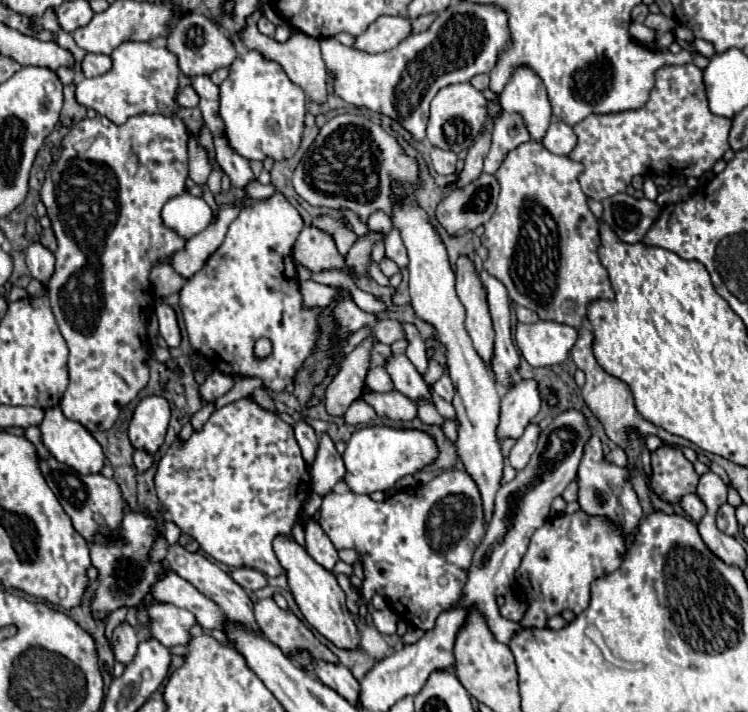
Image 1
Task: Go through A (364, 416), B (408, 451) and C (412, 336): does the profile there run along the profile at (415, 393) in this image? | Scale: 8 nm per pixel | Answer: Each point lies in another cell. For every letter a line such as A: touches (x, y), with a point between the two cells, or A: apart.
A: apart
B: apart
C: touches (413, 363)

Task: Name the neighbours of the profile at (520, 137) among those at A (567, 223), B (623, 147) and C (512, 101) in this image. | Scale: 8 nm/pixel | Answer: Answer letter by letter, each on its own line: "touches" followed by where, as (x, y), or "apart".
A: touches (510, 151)
B: apart
C: touches (522, 118)

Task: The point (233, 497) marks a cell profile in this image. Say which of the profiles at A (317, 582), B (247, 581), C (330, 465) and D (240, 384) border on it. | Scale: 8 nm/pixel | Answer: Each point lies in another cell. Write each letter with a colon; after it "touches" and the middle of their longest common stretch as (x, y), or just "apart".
A: touches (275, 552)
B: touches (250, 568)
C: touches (310, 479)
D: touches (233, 401)

